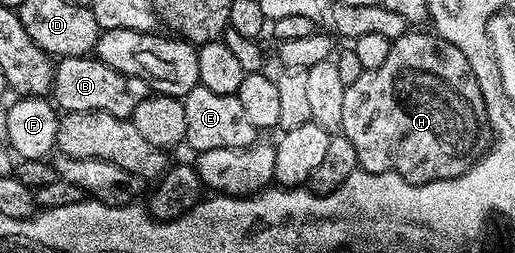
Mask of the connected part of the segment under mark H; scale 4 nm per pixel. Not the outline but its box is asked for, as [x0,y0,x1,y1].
[340,30,492,182]

